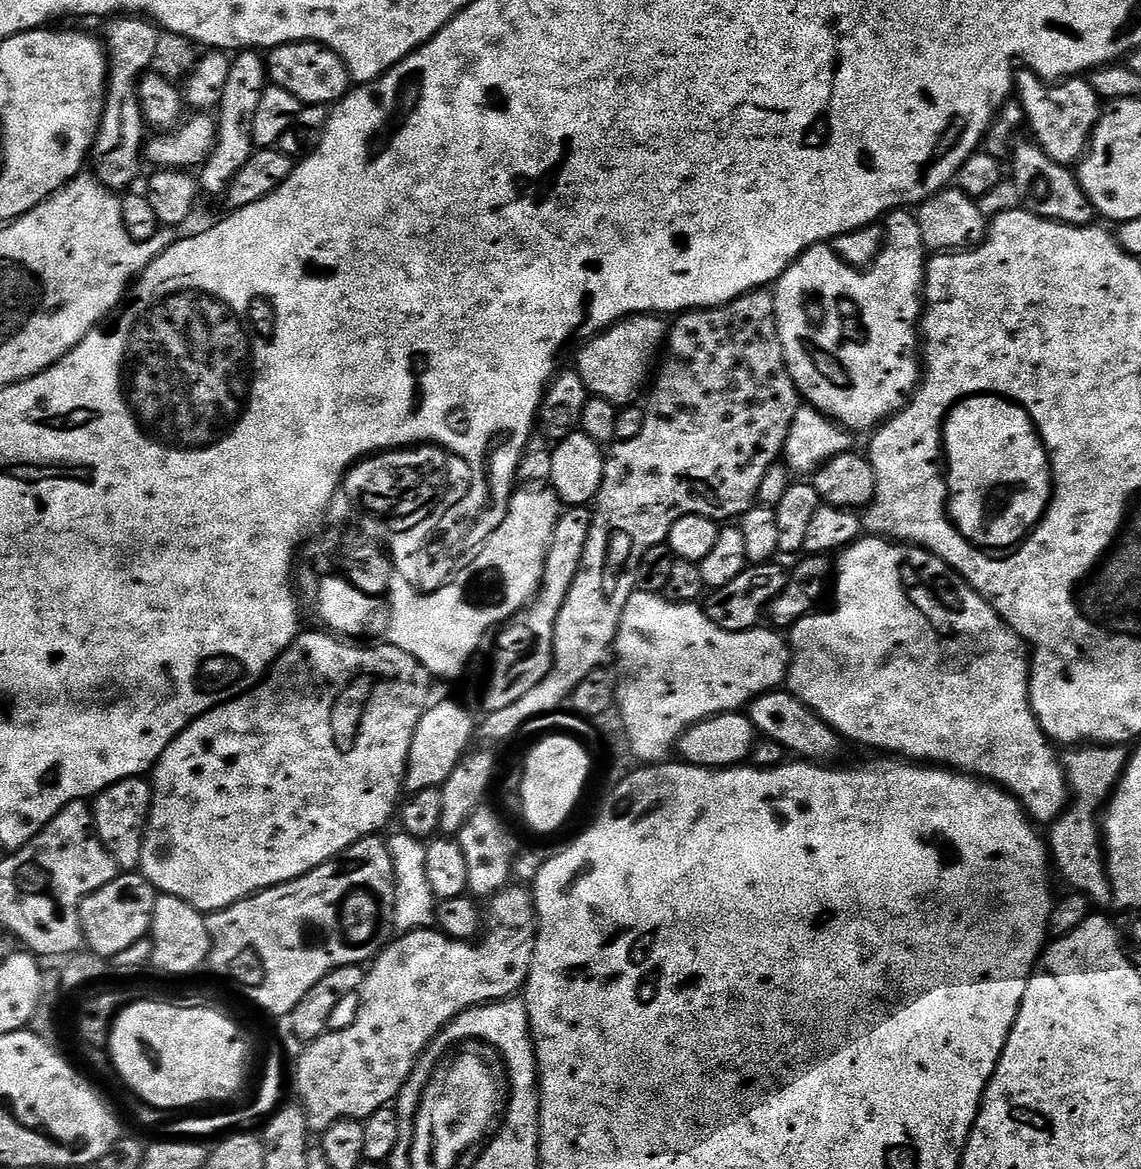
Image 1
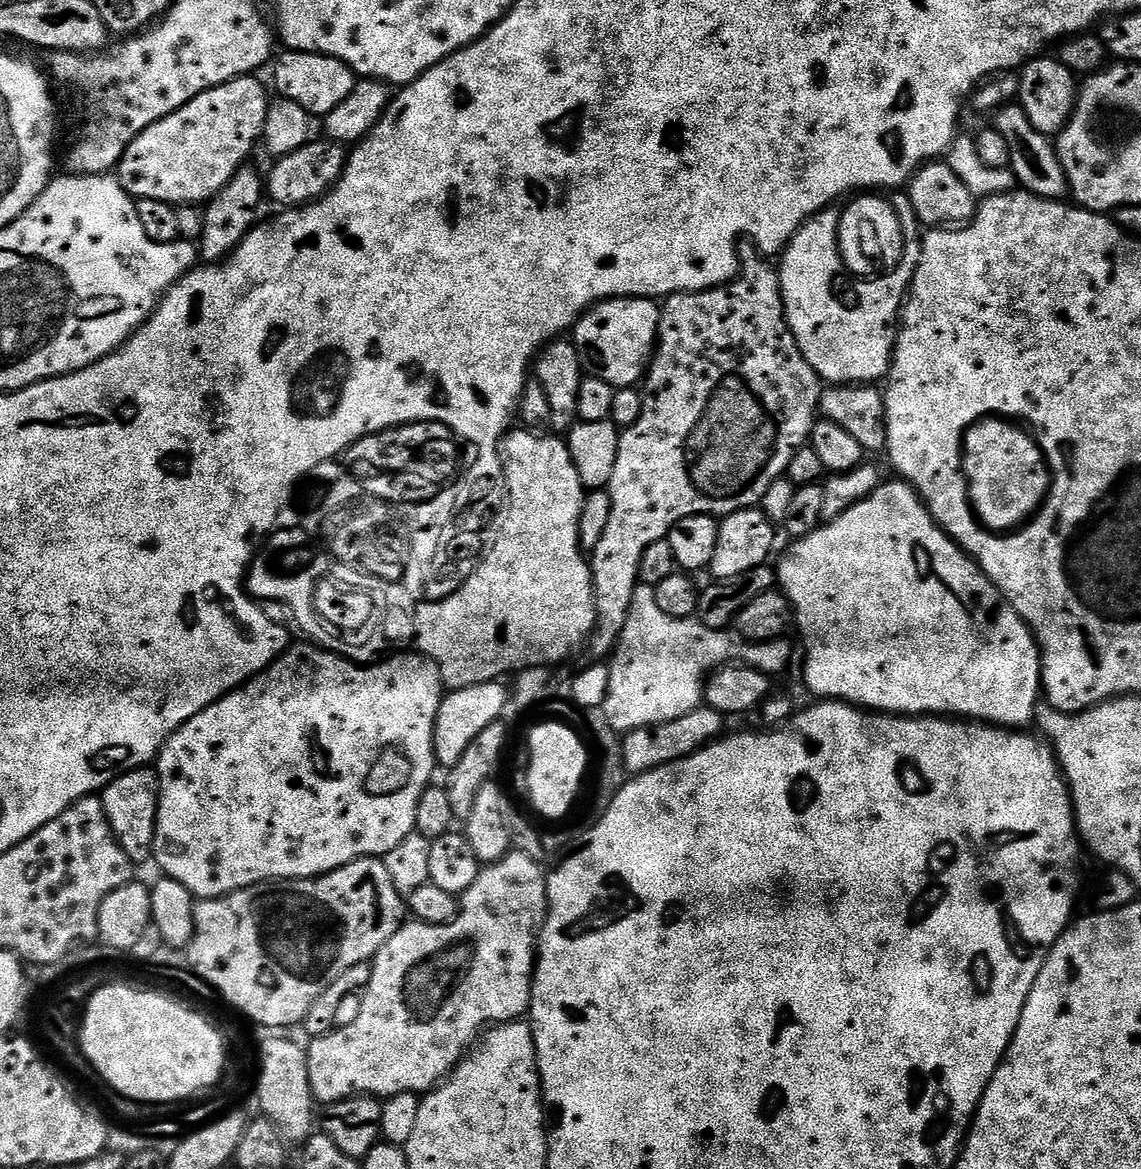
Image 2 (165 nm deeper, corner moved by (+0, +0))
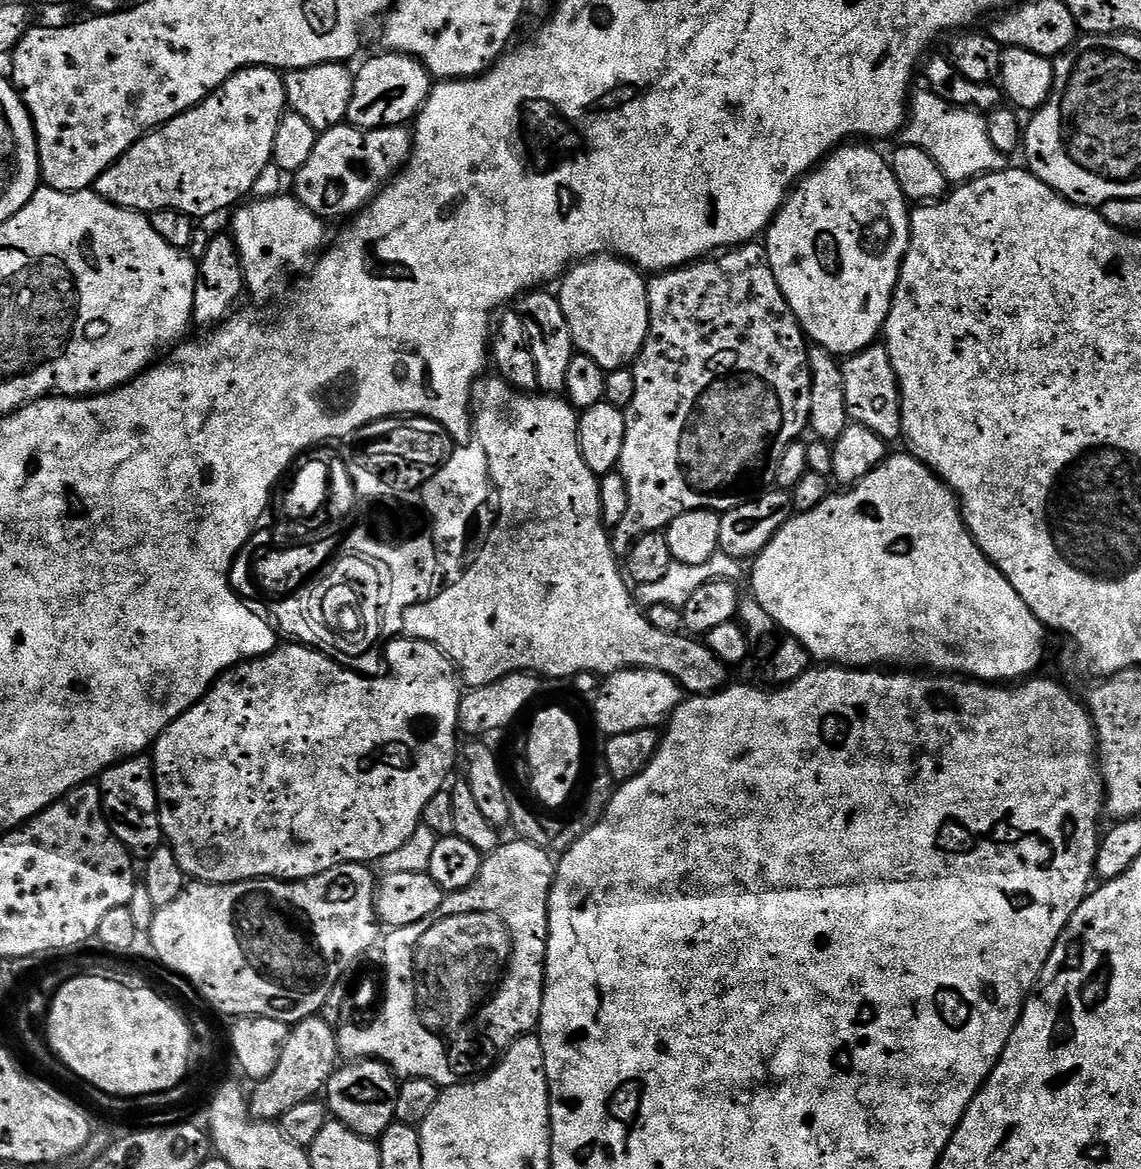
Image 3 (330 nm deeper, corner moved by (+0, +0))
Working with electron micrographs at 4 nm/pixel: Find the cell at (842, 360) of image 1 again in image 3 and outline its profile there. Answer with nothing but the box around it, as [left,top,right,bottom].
[766,142,912,358]

